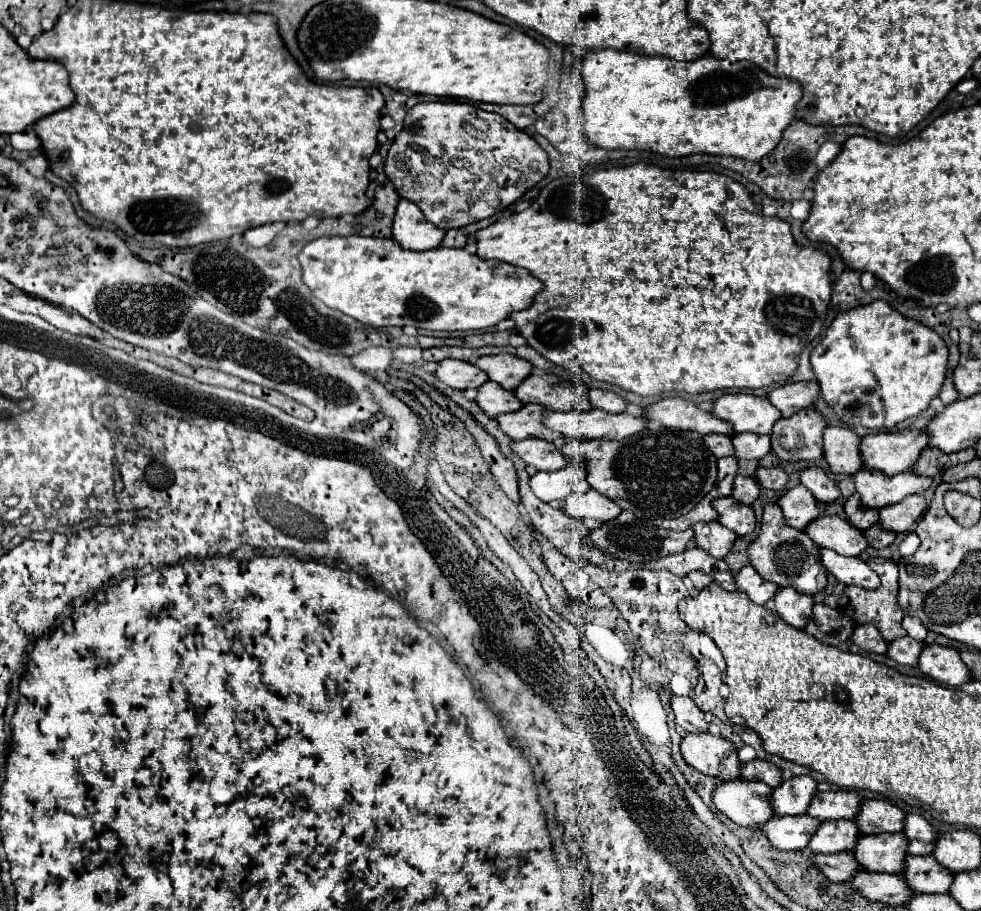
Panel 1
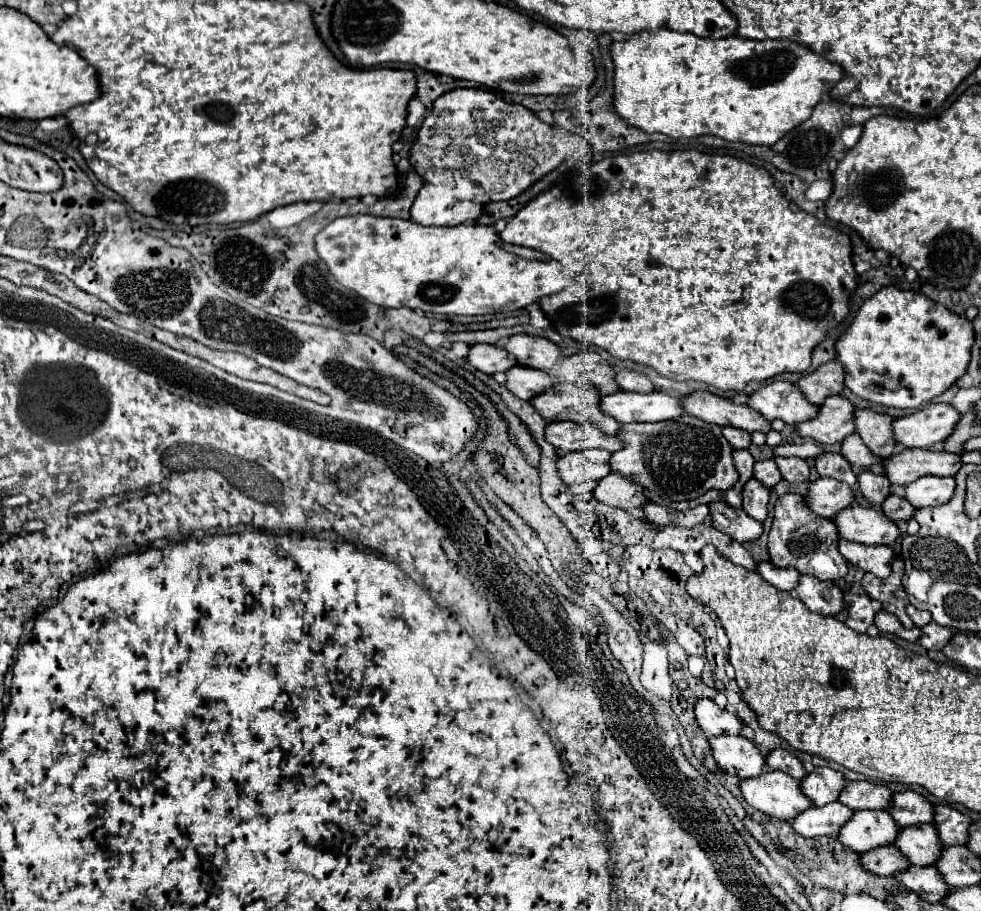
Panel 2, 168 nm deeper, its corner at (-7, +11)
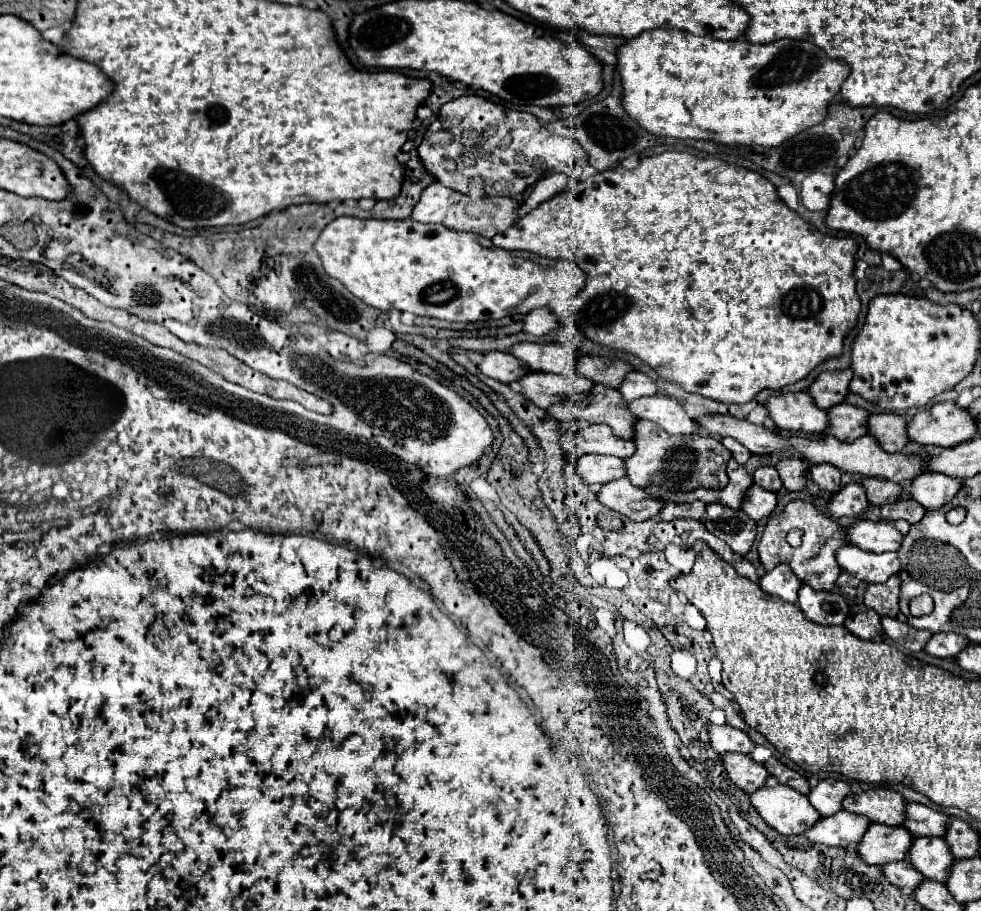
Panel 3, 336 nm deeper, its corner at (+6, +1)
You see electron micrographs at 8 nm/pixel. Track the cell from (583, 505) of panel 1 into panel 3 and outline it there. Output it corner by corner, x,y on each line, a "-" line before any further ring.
627,478
611,480
605,486
601,486
597,500
609,510
619,512
633,522
643,522
647,518
653,518
663,508
663,502
649,498
645,490
637,490

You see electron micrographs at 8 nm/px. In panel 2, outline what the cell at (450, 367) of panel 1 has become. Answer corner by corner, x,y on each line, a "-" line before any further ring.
474,344
470,348
468,362
486,374
508,372
512,366
516,366
514,356
510,356
504,348
492,346
492,344

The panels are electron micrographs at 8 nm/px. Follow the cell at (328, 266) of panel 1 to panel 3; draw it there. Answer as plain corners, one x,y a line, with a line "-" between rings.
351,216
335,218
317,238
315,252
331,278
337,278
353,296
367,306
389,312
411,312
449,322
499,320
503,316
527,314
547,306
551,300
571,298
585,284
585,272
573,262
543,260
543,266
517,252
501,250
491,240
473,232
453,232
439,224
419,224
413,220
359,220

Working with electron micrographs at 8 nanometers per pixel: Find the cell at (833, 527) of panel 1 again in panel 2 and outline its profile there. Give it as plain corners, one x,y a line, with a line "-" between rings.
850,506
836,514
834,522
844,540
858,544
894,544
900,536
898,526
870,506

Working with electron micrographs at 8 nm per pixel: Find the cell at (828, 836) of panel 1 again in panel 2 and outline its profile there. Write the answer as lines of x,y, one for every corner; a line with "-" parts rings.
862,810
854,812
850,822
846,822
838,834
838,840
846,846
850,846
856,852
868,852
870,848
880,848
894,844
894,836
898,836
898,824
894,824
894,818
886,810

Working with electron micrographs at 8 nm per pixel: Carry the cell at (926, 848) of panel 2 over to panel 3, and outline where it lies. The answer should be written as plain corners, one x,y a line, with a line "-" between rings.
915,838
909,848
909,862
925,878
945,882
945,870
949,870
949,862
955,862
955,858
949,858
941,838

